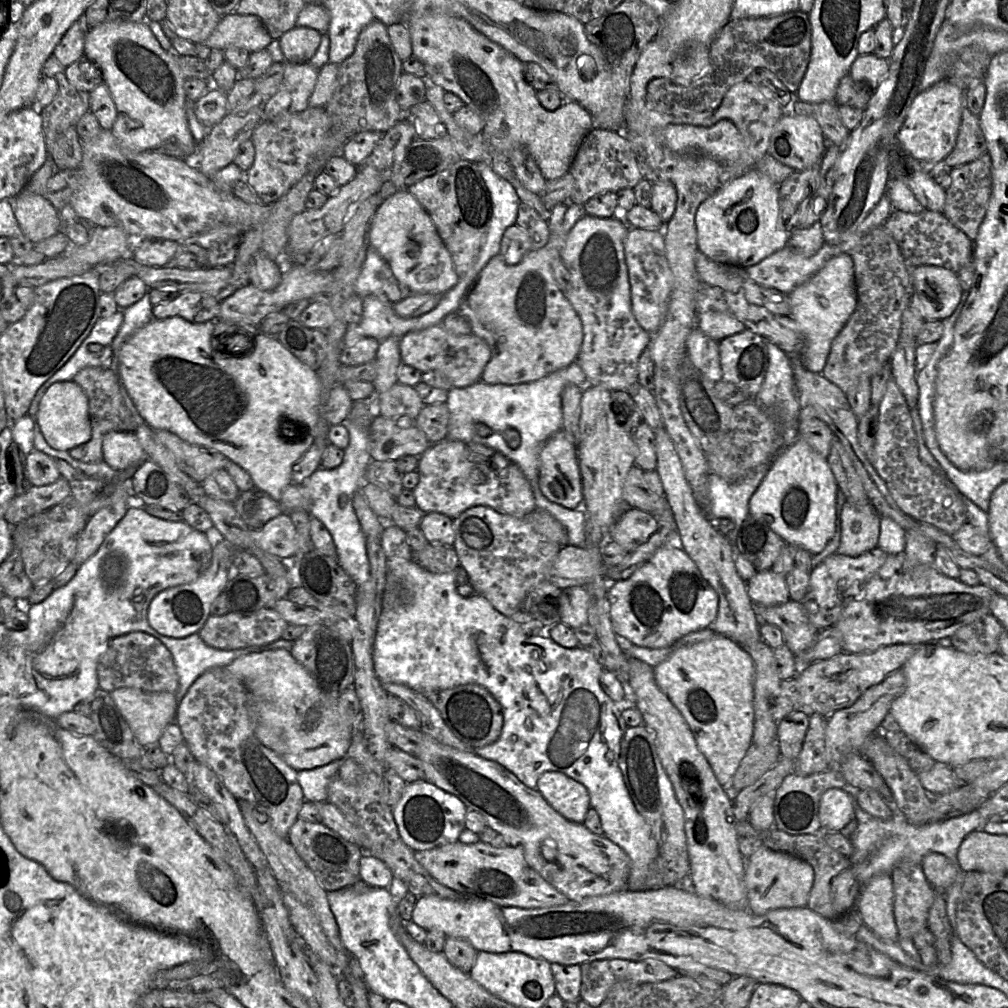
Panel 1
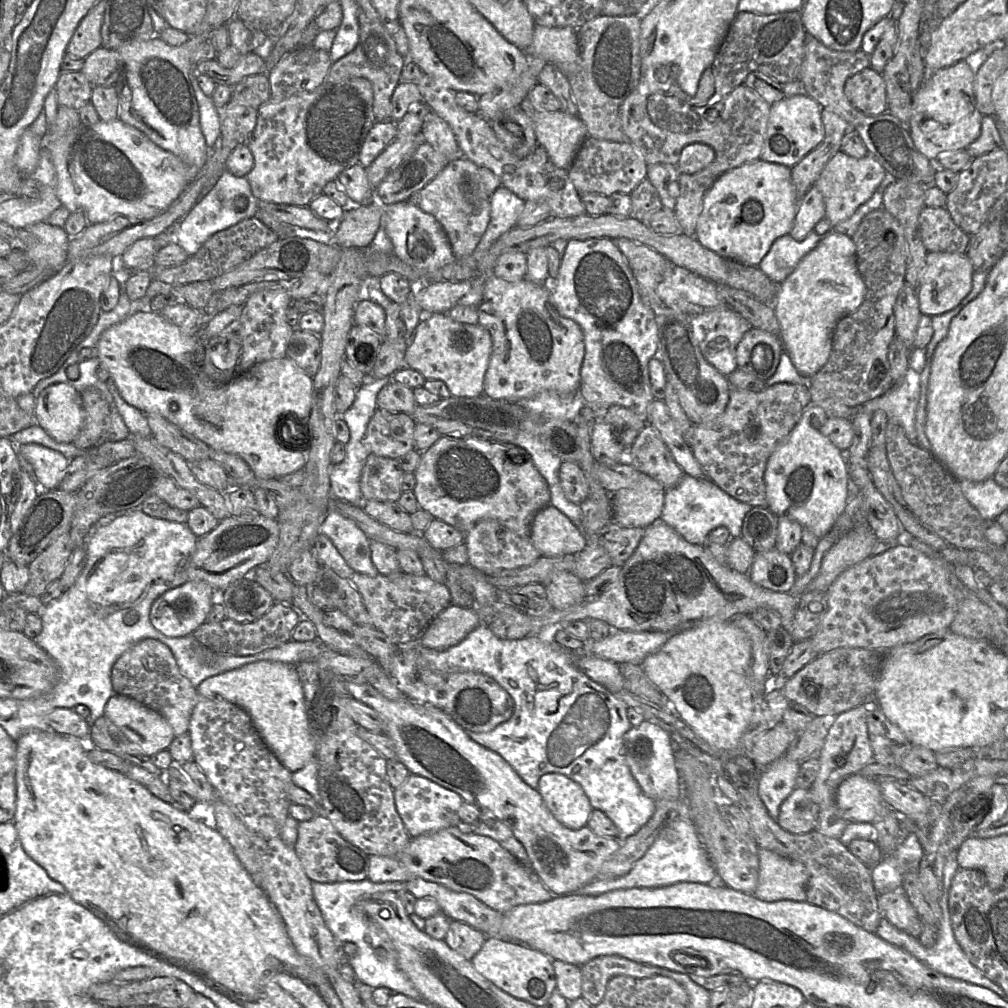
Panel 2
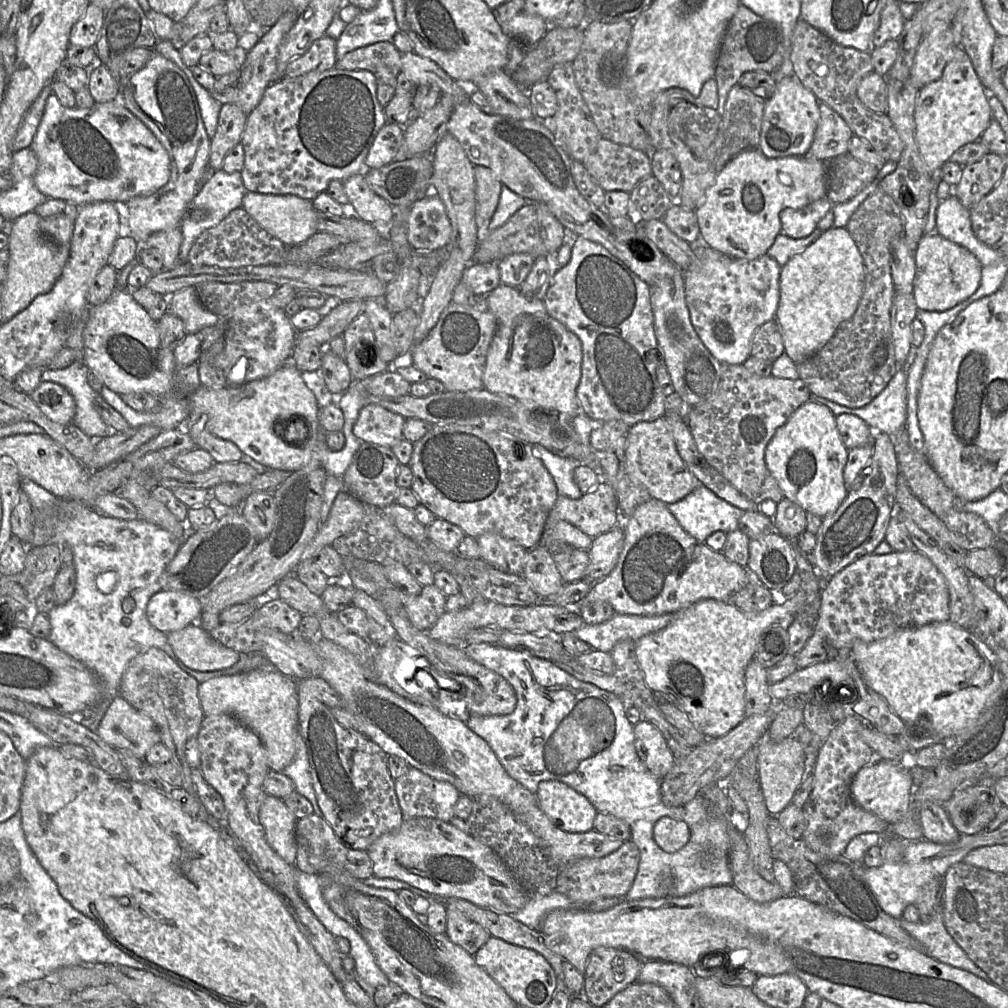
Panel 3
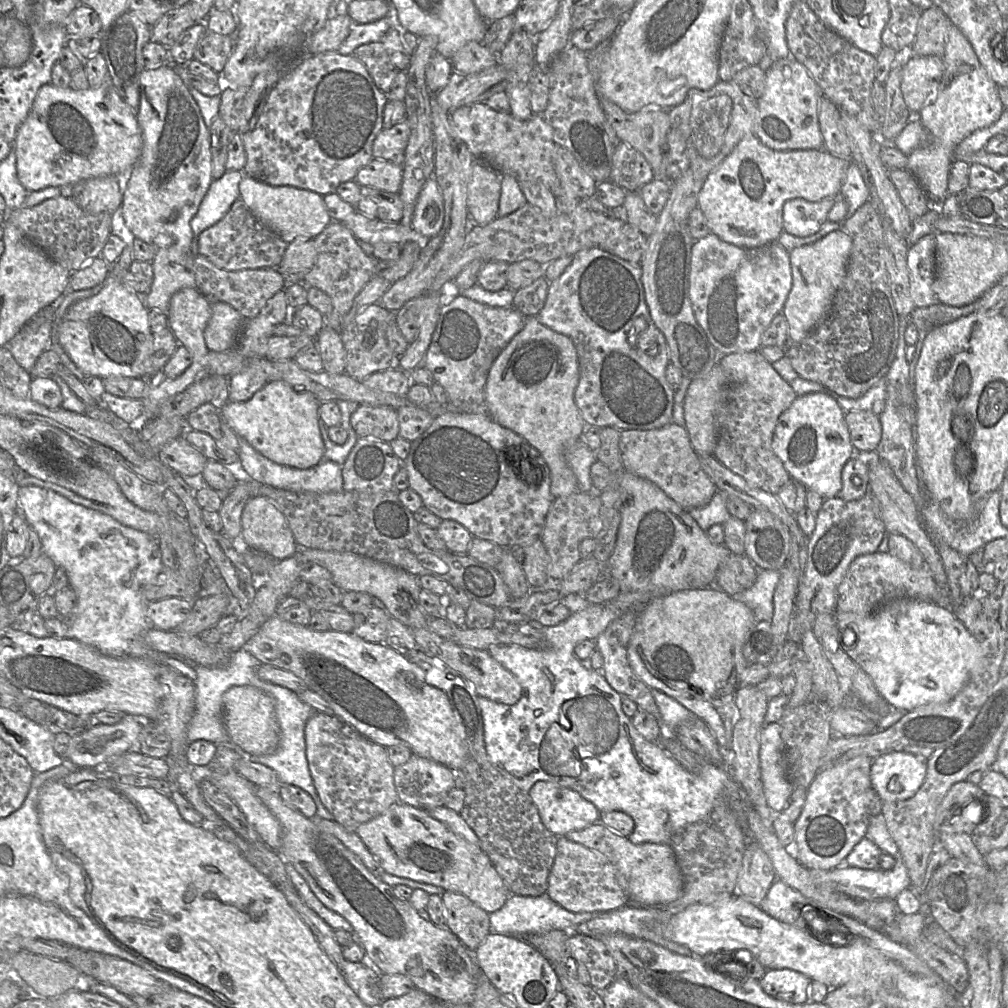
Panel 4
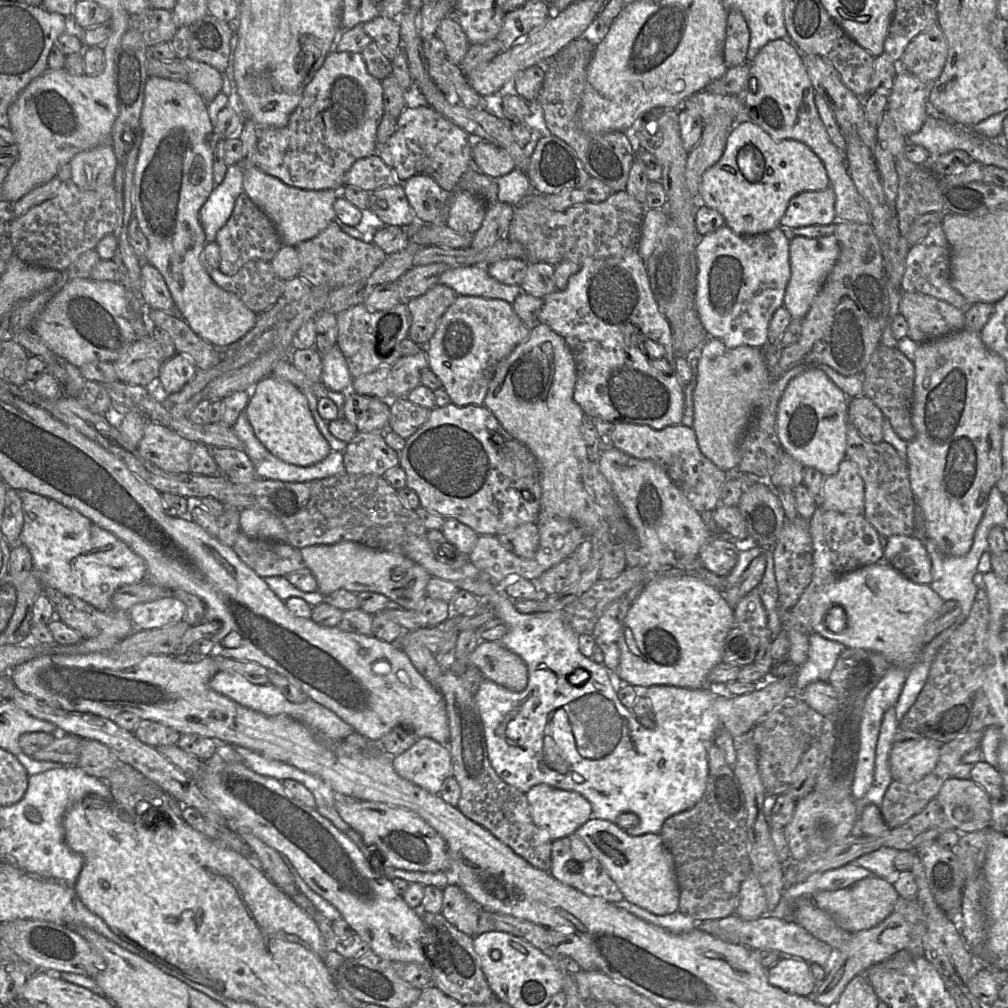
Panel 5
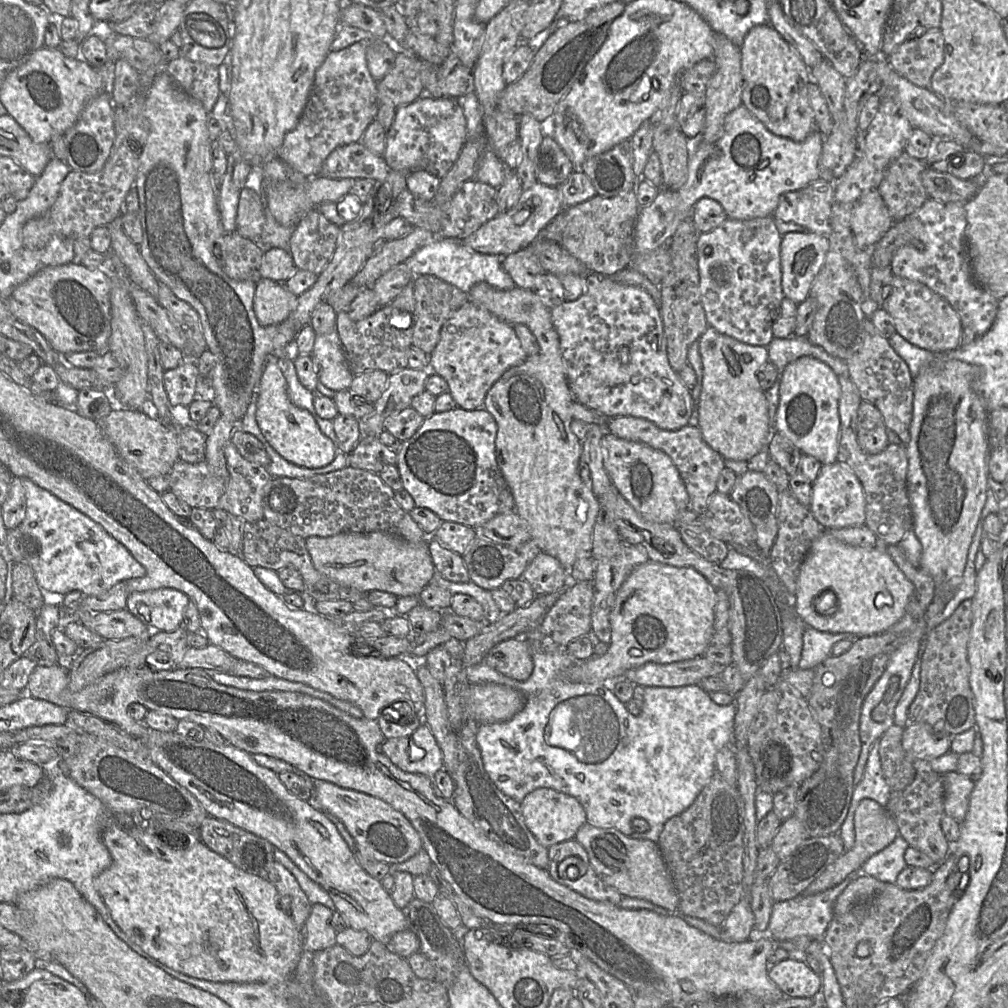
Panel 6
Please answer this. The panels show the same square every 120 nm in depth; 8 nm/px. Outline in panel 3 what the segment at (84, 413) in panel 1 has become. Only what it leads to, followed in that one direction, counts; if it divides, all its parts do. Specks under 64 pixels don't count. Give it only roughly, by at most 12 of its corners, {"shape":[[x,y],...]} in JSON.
{"shape":[[41,381],[30,397],[51,421],[73,423],[75,400]]}

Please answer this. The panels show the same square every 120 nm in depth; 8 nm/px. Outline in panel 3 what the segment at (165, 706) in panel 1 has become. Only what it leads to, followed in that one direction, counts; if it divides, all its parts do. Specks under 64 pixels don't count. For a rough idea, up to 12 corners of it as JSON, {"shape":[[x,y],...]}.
{"shape":[[120,695],[96,733],[138,758],[161,742],[154,721]]}

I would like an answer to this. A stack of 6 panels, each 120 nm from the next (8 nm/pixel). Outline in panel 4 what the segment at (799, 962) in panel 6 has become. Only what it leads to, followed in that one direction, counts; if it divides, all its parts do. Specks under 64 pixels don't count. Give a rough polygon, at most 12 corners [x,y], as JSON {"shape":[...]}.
{"shape":[[767,970],[759,982],[776,999],[809,1001],[812,980],[796,970]]}

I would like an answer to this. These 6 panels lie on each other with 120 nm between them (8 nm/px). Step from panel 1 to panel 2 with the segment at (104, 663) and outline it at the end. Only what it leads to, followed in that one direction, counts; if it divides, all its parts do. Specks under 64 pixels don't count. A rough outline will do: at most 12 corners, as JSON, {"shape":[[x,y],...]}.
{"shape":[[143,639],[114,663],[115,693],[188,733],[200,695],[167,645]]}

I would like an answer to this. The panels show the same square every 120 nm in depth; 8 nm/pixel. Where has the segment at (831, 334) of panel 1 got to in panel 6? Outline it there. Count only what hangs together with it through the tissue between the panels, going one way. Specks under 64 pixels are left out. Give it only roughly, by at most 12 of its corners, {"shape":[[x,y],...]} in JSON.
{"shape":[[816,233],[782,236],[781,285],[800,304],[828,250]]}

